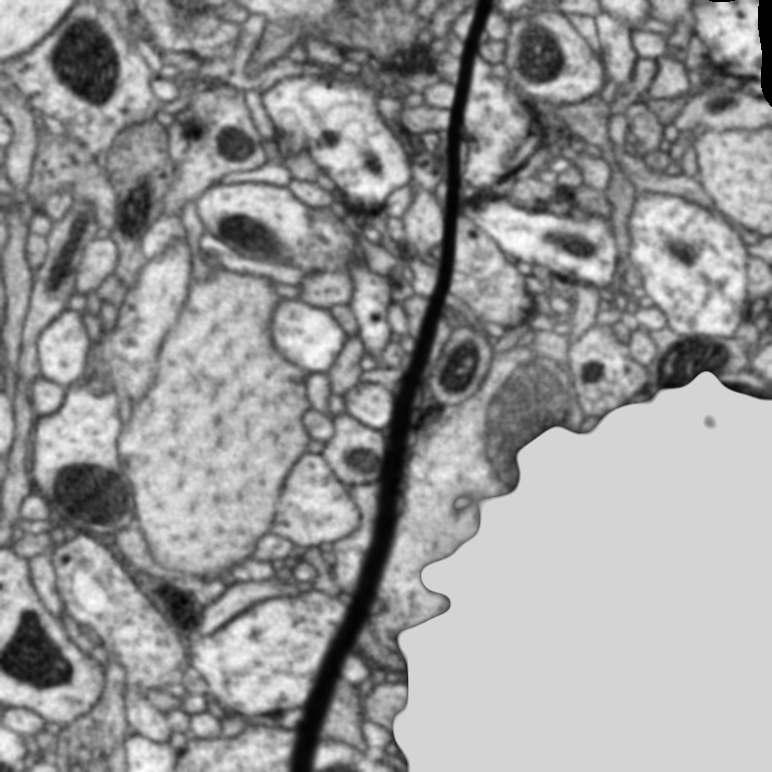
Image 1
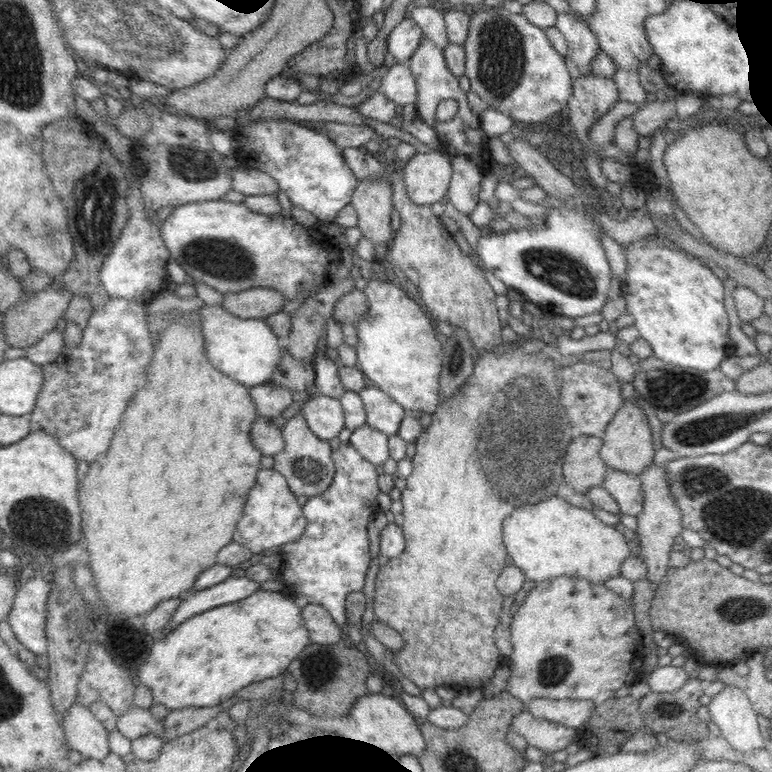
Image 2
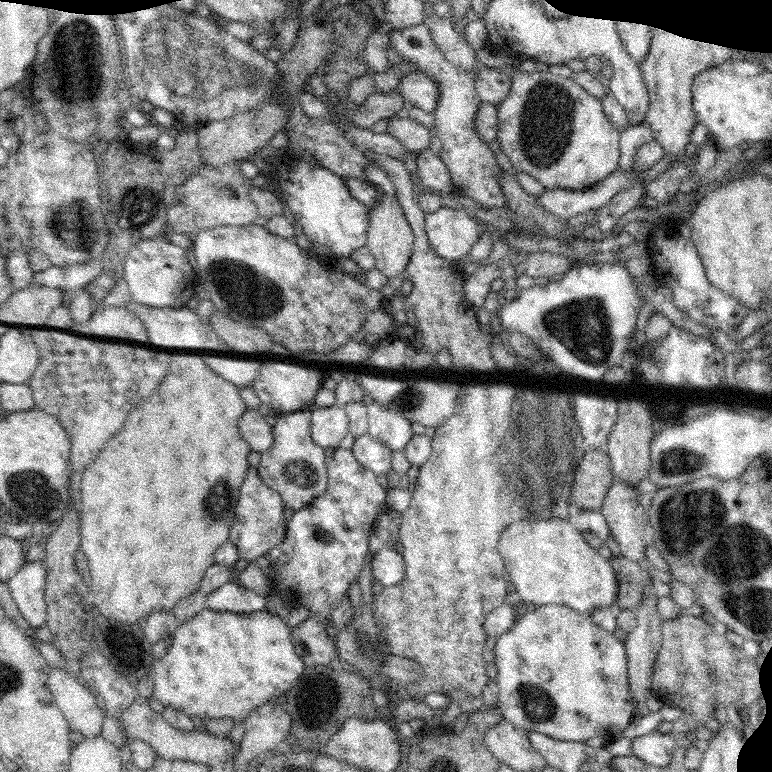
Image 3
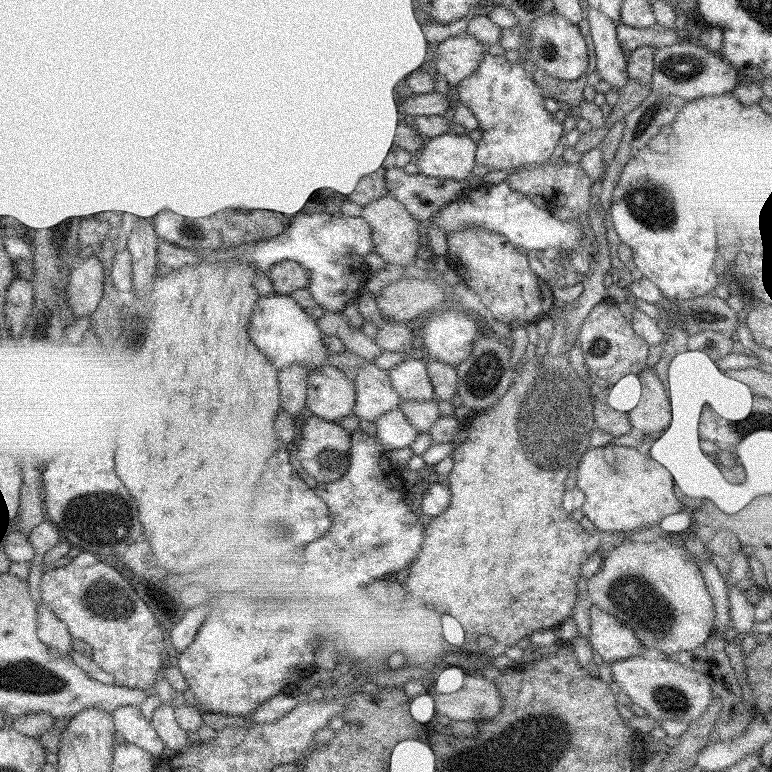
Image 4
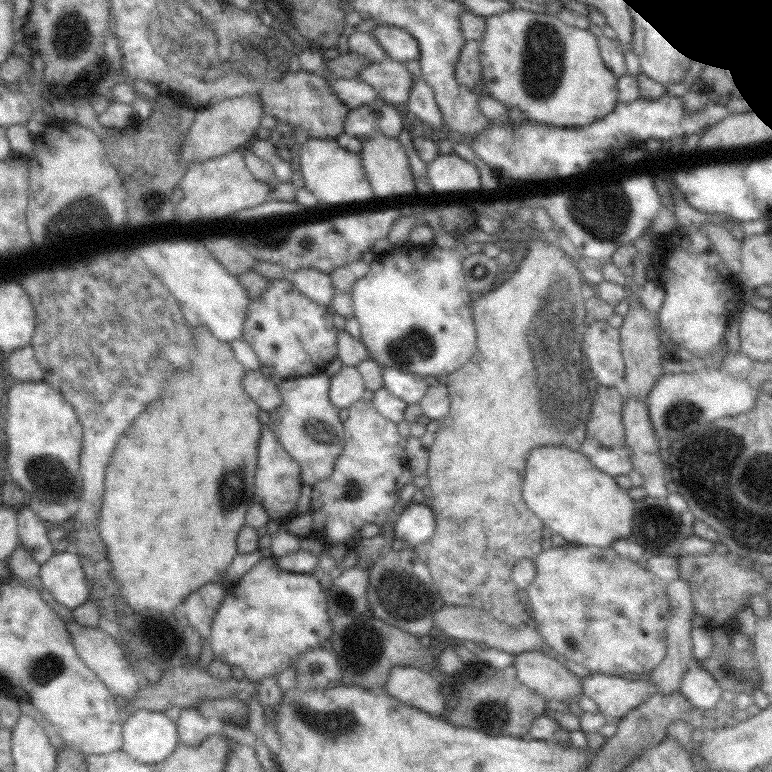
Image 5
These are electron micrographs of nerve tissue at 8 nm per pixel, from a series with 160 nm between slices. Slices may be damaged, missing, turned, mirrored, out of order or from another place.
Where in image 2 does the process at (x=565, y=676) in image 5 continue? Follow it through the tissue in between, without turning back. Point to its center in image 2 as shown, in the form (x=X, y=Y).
(x=546, y=736)

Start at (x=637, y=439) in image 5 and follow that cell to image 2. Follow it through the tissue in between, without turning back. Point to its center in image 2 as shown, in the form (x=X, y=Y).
(x=626, y=487)

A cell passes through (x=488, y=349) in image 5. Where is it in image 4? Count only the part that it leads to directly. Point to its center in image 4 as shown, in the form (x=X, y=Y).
(x=502, y=564)

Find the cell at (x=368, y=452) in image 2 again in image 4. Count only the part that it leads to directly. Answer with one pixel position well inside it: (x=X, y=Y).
(x=396, y=430)

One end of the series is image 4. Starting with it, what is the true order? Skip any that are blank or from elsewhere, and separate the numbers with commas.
4, 1, 2, 3, 5

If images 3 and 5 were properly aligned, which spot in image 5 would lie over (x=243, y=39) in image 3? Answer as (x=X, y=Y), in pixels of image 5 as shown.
(x=238, y=8)

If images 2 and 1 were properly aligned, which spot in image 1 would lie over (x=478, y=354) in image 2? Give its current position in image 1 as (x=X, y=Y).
(x=491, y=327)

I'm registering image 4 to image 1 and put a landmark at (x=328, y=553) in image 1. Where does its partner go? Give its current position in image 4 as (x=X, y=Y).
(x=302, y=550)

